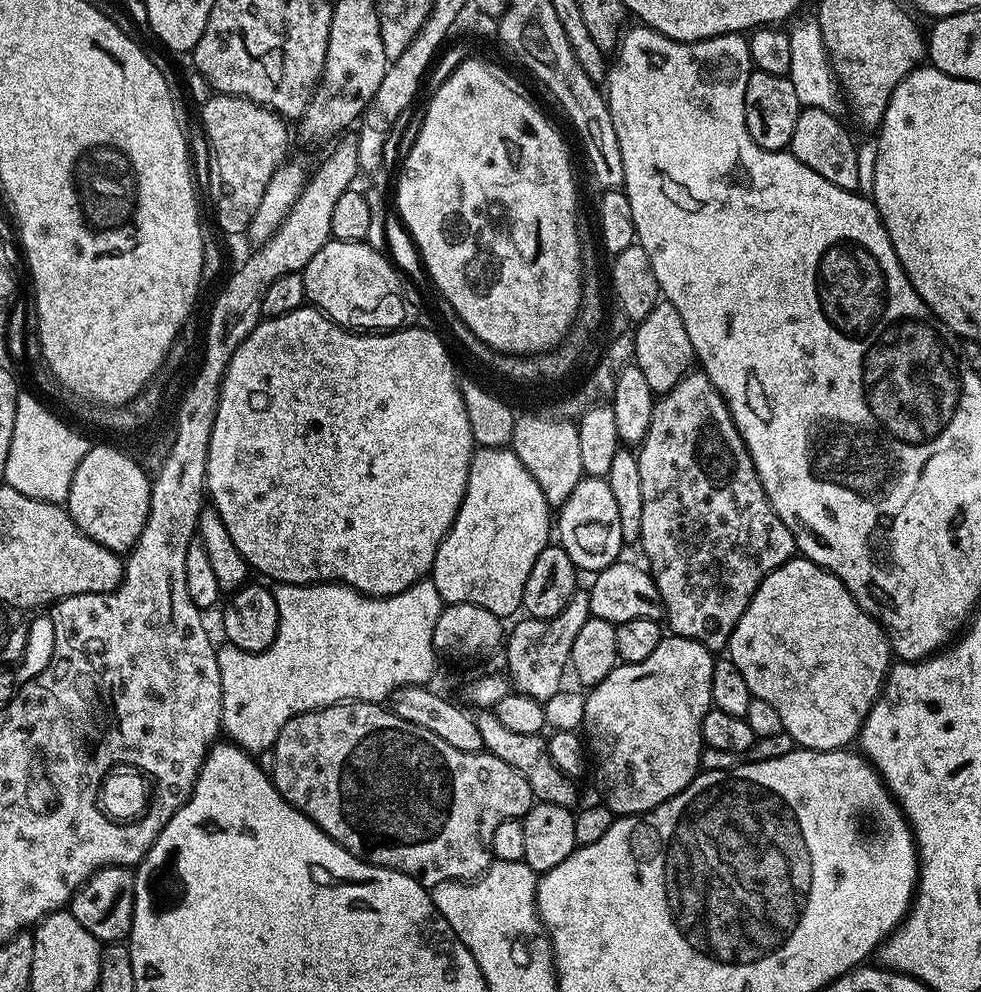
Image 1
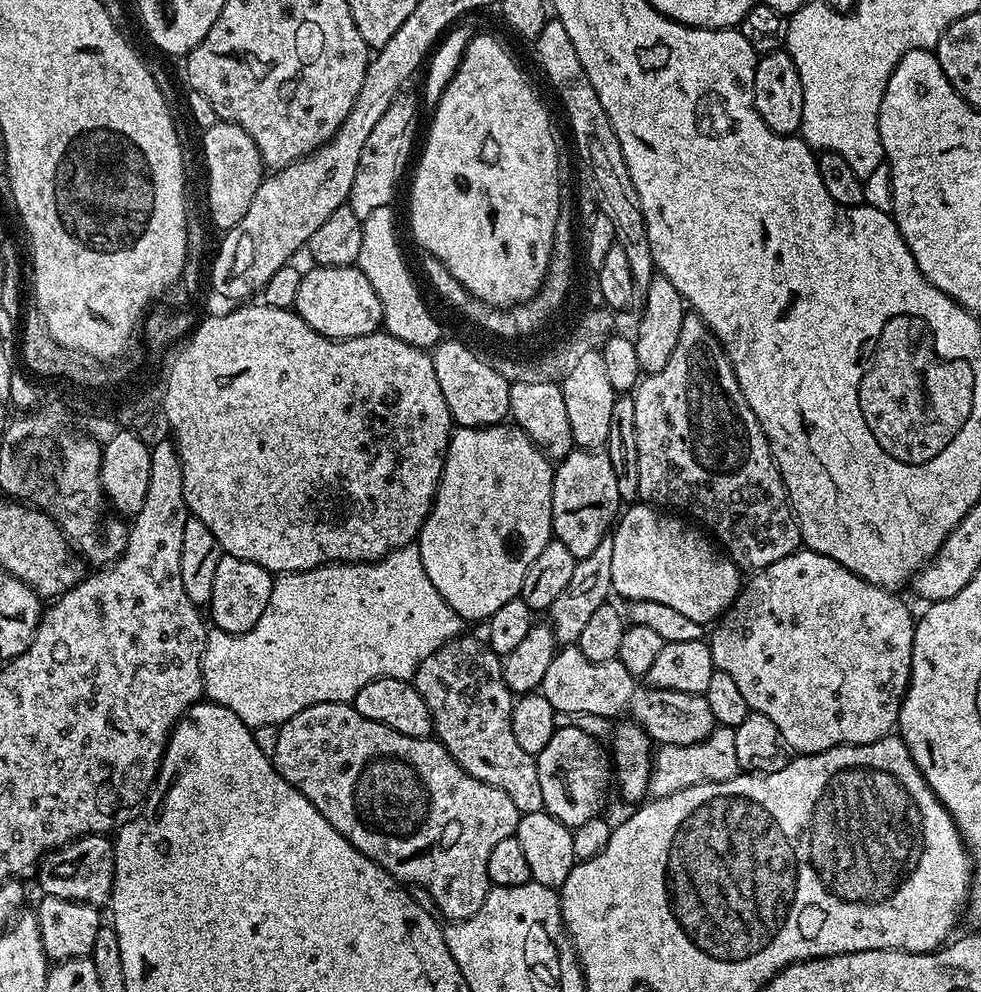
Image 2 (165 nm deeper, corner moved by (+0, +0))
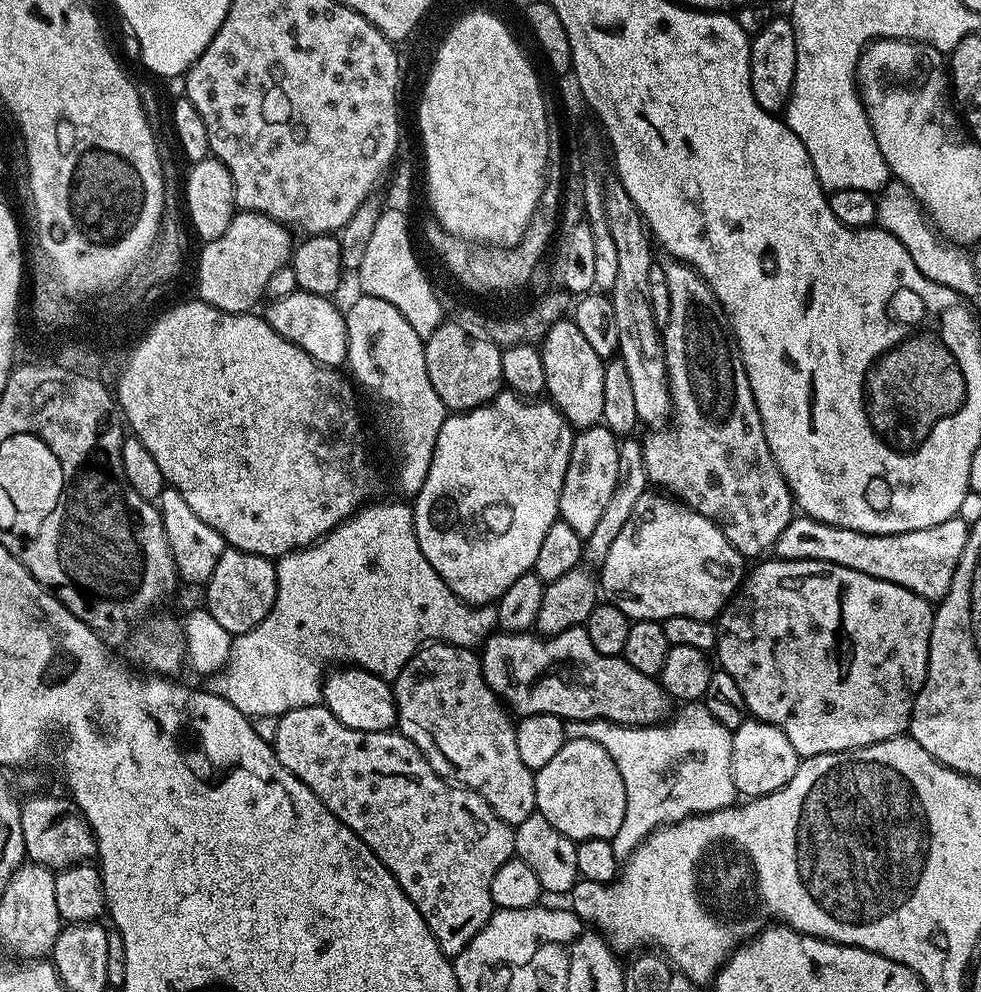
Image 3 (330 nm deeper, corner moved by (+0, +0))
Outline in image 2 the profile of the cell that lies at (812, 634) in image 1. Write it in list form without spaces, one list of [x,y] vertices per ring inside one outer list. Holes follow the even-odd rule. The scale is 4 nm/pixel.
[[[797,550],[786,558],[774,562],[770,566],[759,569],[752,581],[741,587],[735,600],[715,621],[714,629],[710,632],[710,647],[712,649],[712,663],[715,671],[730,674],[730,678],[738,686],[742,698],[746,698],[749,709],[764,714],[774,722],[778,734],[793,753],[807,754],[810,752],[825,752],[839,744],[869,744],[881,740],[897,727],[900,718],[900,707],[904,701],[904,694],[908,691],[908,679],[912,669],[912,647],[914,646],[914,630],[916,620],[914,612],[899,600],[895,591],[880,588],[863,580],[858,574],[846,570],[834,558],[823,556],[817,552]]]

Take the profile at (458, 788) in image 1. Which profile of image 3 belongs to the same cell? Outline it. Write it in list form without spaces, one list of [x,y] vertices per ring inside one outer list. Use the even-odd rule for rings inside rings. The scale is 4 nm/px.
[[[323,703],[290,710],[279,717],[275,724],[274,747],[278,762],[282,762],[282,766],[286,766],[286,770],[290,770],[290,774],[294,774],[298,780],[302,781],[374,853],[382,862],[382,866],[386,866],[386,870],[390,870],[392,877],[397,880],[400,888],[410,898],[410,902],[414,902],[414,906],[422,914],[430,934],[434,934],[434,938],[441,950],[444,951],[445,956],[455,958],[462,950],[466,950],[468,943],[478,934],[478,930],[482,930],[482,926],[486,926],[486,922],[493,914],[494,905],[490,898],[490,882],[493,881],[498,866],[502,866],[502,862],[513,859],[516,850],[516,834],[513,825],[502,822],[502,818],[498,818],[498,814],[494,814],[494,810],[490,810],[488,803],[477,792],[453,786],[449,781],[443,780],[430,766],[430,762],[426,762],[426,758],[418,750],[418,746],[414,746],[414,742],[401,736],[399,731],[350,730],[350,726],[342,726],[342,722],[338,722],[338,718],[334,718],[334,714],[330,714],[330,710],[325,708]]]

